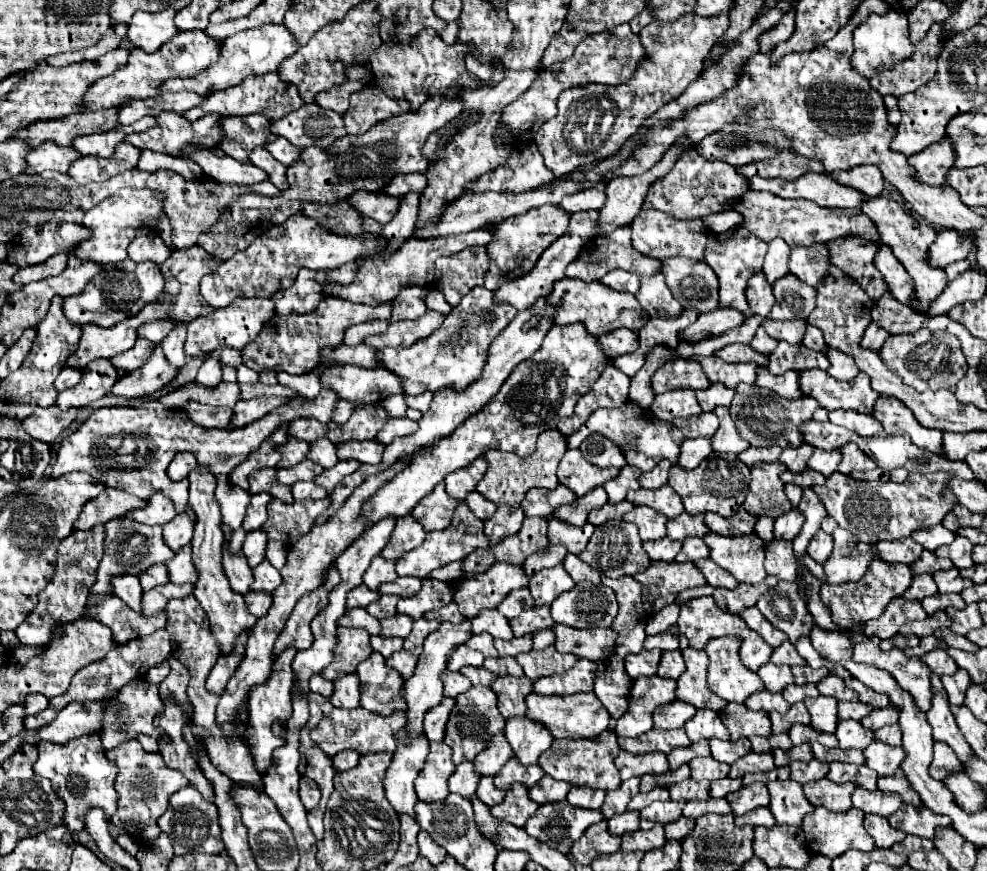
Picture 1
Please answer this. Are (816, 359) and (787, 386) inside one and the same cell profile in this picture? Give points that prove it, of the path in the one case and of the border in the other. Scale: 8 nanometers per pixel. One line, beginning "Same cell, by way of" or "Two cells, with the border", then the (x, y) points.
Two cells, with the border (767, 366), (768, 371), (774, 375), (783, 375), (784, 373), (789, 372), (789, 370), (794, 370), (795, 372), (798, 372)

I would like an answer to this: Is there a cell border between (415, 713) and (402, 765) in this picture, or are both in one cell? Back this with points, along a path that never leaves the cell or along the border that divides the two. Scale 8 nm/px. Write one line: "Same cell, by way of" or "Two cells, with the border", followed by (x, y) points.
Two cells, with the border (397, 742), (408, 742), (409, 736), (418, 736), (423, 732)

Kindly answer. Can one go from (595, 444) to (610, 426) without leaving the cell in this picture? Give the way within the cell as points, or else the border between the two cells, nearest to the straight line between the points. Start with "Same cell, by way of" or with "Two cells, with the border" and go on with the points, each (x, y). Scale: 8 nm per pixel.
Two cells, with the border (580, 448), (582, 441), (598, 432), (608, 437), (610, 441), (613, 441), (624, 452), (627, 464)

